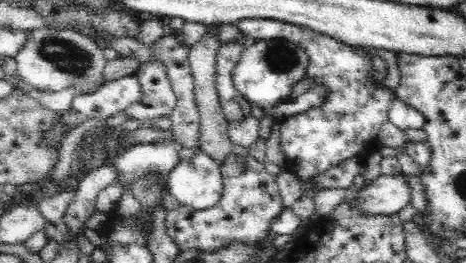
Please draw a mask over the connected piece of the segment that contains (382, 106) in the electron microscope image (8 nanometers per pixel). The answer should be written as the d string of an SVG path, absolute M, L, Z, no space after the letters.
M240 19L236 26L254 41L262 39L289 40L307 50L309 60L304 78L315 78L317 84L328 85L330 92L318 108L310 108L302 114L295 114L290 120L280 121L280 148L285 154L286 168L302 177L306 183L306 194L312 197L320 187L312 185L312 178L344 163L346 159L364 159L377 140L387 118L392 92L387 86L376 86L370 80L370 60L362 58L361 45L342 44L329 36L309 28L294 26L279 21Z

